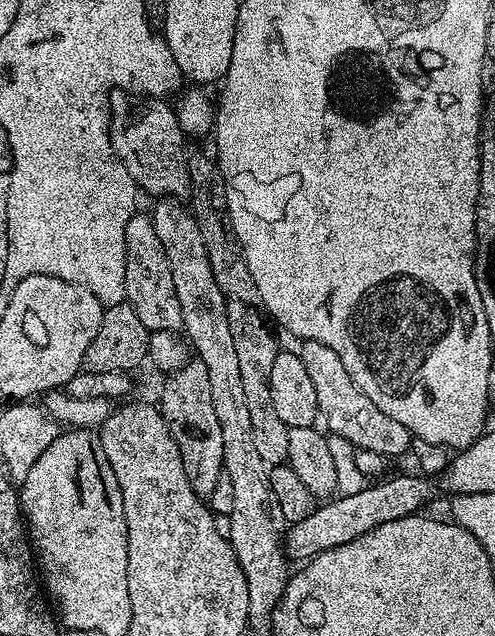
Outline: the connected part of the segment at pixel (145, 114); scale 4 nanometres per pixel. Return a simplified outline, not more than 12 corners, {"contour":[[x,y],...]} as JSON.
{"contour":[[110,95],[110,143],[139,191],[185,199],[188,138],[173,105],[149,99],[130,126]]}

